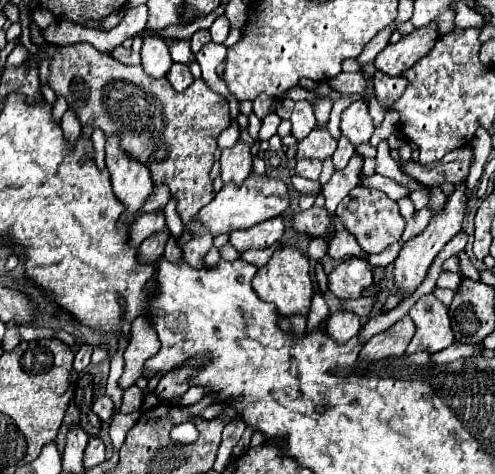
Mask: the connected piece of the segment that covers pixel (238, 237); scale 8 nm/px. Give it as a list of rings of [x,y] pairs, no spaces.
[[[268,219],[266,223],[258,223],[258,227],[250,227],[246,231],[234,231],[230,235],[230,245],[238,251],[244,249],[266,249],[280,241],[284,233],[284,219]]]

